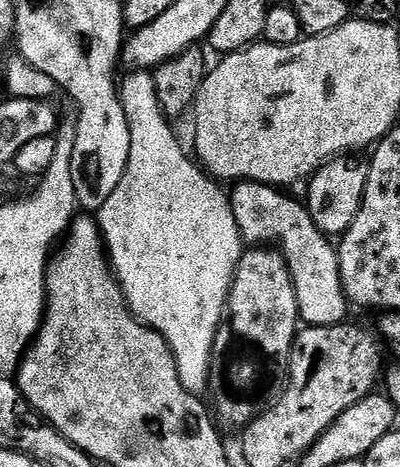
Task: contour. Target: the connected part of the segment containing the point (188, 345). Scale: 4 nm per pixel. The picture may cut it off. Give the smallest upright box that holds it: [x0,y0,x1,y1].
[96,70,244,396]

